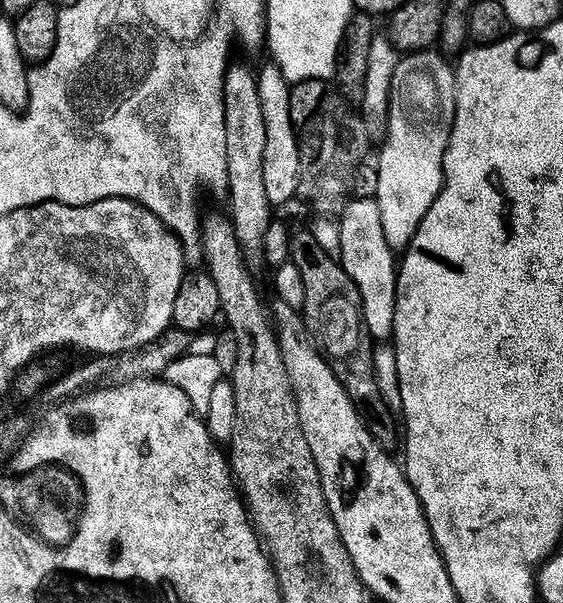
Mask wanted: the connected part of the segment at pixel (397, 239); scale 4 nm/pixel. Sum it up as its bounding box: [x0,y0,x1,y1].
[374,47,456,250]

